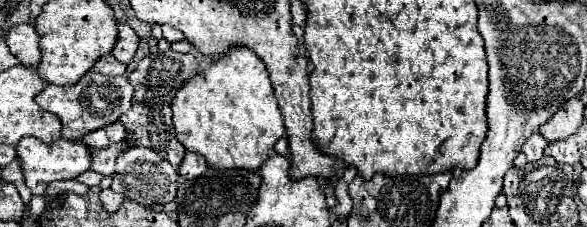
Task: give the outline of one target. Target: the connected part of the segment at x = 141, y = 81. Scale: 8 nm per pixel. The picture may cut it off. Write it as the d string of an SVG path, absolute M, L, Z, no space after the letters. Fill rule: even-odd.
M174 50L166 52L156 52L144 56L136 70L130 72L128 80L134 86L134 100L132 106L126 114L120 116L120 122L126 128L126 142L130 146L146 146L154 152L158 152L164 160L168 160L174 168L180 168L180 162L186 154L186 148L182 142L176 138L174 126L172 126L172 112L170 112L170 102L178 88L198 72L198 62L192 54L178 54Z

